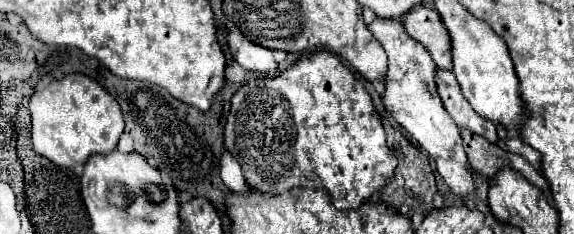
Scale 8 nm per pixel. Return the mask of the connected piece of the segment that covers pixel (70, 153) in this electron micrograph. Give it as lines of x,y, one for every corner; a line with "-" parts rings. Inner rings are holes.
67,74
63,80
53,80
47,88
43,88
31,96
29,110
31,110
31,118
33,118
31,140
33,140
35,152
63,168
73,169
77,164
85,164
85,160
91,154
109,154
111,150
115,150
115,146
123,134
123,128
125,128
117,100
97,80
93,80
85,74

